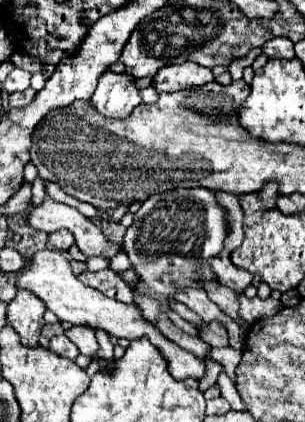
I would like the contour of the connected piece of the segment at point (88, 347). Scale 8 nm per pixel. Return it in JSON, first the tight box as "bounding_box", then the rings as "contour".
{"bounding_box":[66,326,98,356],"contour":[[[72,326],[66,330],[66,336],[78,346],[80,354],[86,354],[86,356],[96,356],[98,352],[98,342],[96,342],[96,336],[94,336],[94,330],[92,328],[86,328],[86,326]]]}

